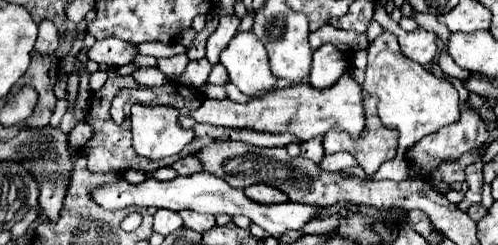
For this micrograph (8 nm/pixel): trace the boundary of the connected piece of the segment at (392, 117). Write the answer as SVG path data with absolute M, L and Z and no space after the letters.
M386 31L368 45L368 67L362 89L378 97L378 117L390 129L400 133L400 149L416 145L422 137L460 121L460 99L454 85L428 73L422 65L402 55L394 33Z

